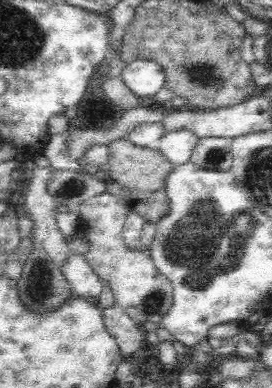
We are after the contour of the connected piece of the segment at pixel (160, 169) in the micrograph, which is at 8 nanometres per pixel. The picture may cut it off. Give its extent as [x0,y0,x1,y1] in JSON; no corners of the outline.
[105,138,173,224]

